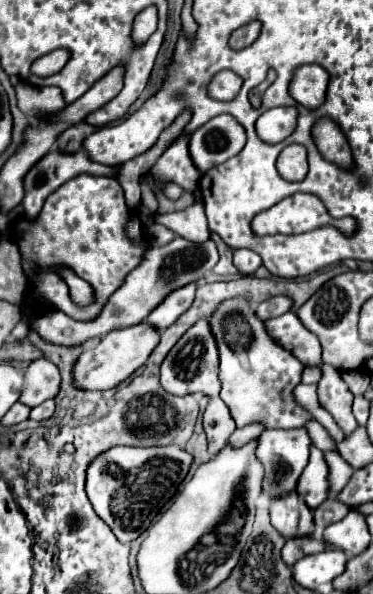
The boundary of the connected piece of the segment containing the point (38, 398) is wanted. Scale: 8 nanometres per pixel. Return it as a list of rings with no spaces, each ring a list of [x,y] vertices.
[[[47,358],[33,360],[25,370],[25,388],[19,402],[35,408],[45,400],[55,398],[59,394],[59,388],[61,388],[59,368]]]

